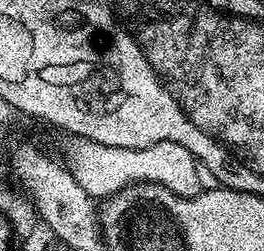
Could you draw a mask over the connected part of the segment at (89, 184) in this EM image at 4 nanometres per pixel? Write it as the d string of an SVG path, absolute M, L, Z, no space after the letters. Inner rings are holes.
M71 136L68 141L66 167L70 168L73 178L77 178L77 186L92 198L106 198L140 182L160 184L178 196L196 196L201 190L200 165L195 156L189 154L185 146L177 146L177 142L157 142L144 148L118 148L101 146L80 136Z

